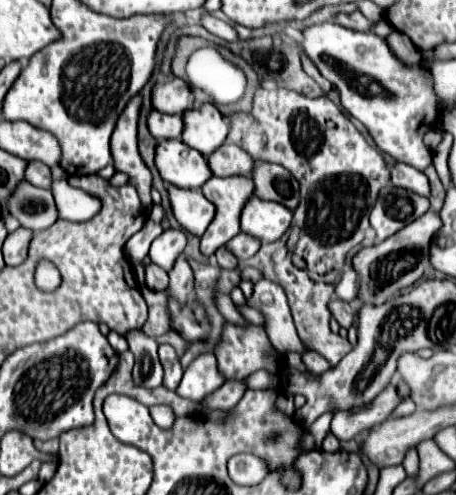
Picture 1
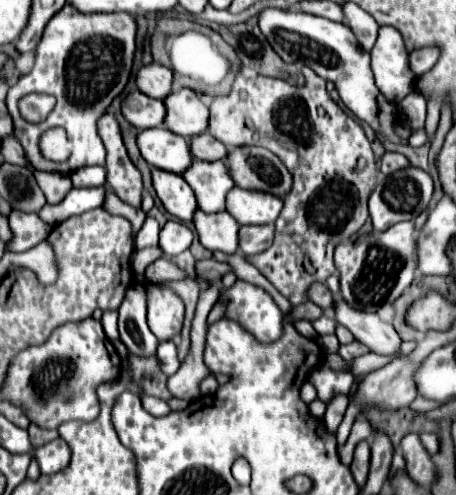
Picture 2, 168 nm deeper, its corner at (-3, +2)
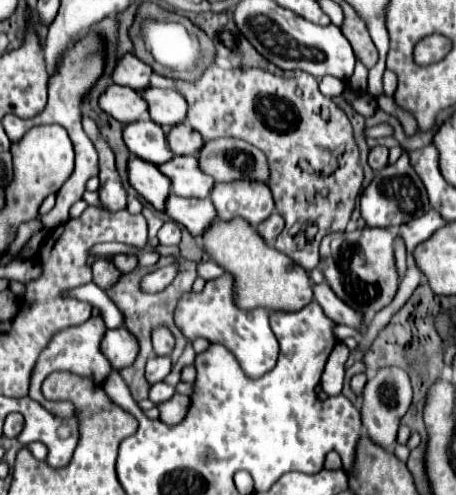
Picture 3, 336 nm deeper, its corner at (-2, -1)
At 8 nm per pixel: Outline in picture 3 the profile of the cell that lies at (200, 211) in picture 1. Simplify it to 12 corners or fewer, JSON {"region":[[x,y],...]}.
{"region":[[143,159],[129,161],[129,183],[165,211],[171,181]]}

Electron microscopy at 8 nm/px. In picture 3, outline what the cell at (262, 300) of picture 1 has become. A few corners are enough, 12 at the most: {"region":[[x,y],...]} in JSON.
{"region":[[233,275],[187,293],[175,323],[223,343],[249,377],[277,363],[269,309],[243,311]]}

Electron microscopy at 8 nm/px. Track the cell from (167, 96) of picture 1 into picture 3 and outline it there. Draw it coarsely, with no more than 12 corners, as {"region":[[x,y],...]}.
{"region":[[125,55],[113,81],[145,91],[153,69],[135,55]]}

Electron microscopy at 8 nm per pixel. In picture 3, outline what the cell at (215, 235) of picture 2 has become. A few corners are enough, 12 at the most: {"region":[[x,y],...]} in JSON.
{"region":[[167,199],[167,215],[201,237],[219,219],[211,199]]}

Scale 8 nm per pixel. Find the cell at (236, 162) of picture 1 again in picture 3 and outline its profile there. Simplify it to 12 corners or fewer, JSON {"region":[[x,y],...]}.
{"region":[[187,123],[175,125],[167,143],[177,155],[197,155],[203,137]]}

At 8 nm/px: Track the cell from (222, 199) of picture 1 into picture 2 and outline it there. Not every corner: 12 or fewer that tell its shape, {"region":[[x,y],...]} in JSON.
{"region":[[222,160],[182,172],[204,212],[224,210],[234,184]]}

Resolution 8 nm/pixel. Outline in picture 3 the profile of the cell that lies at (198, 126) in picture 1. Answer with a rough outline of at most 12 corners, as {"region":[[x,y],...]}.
{"region":[[149,87],[143,99],[165,131],[187,119],[175,89]]}

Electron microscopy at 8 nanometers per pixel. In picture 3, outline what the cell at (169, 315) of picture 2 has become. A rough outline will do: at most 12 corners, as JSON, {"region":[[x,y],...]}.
{"region":[[159,325],[153,329],[153,349],[157,355],[171,355],[173,333]]}

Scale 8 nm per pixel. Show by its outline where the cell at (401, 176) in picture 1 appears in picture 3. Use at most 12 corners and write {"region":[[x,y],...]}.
{"region":[[375,147],[369,153],[373,171],[389,165],[387,147]]}

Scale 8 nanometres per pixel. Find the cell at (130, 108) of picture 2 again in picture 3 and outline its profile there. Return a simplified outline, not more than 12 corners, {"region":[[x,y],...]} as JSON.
{"region":[[111,85],[99,99],[121,123],[149,119],[147,101],[131,87]]}

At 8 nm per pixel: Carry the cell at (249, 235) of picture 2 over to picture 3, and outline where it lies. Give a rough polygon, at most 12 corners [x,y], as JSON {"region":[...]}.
{"region":[[273,213],[257,225],[257,233],[273,245],[283,231],[283,217]]}

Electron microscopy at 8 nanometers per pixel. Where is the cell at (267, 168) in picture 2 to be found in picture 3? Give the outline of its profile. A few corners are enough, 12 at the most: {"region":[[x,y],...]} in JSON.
{"region":[[241,139],[205,141],[199,167],[219,183],[269,181],[267,157]]}

